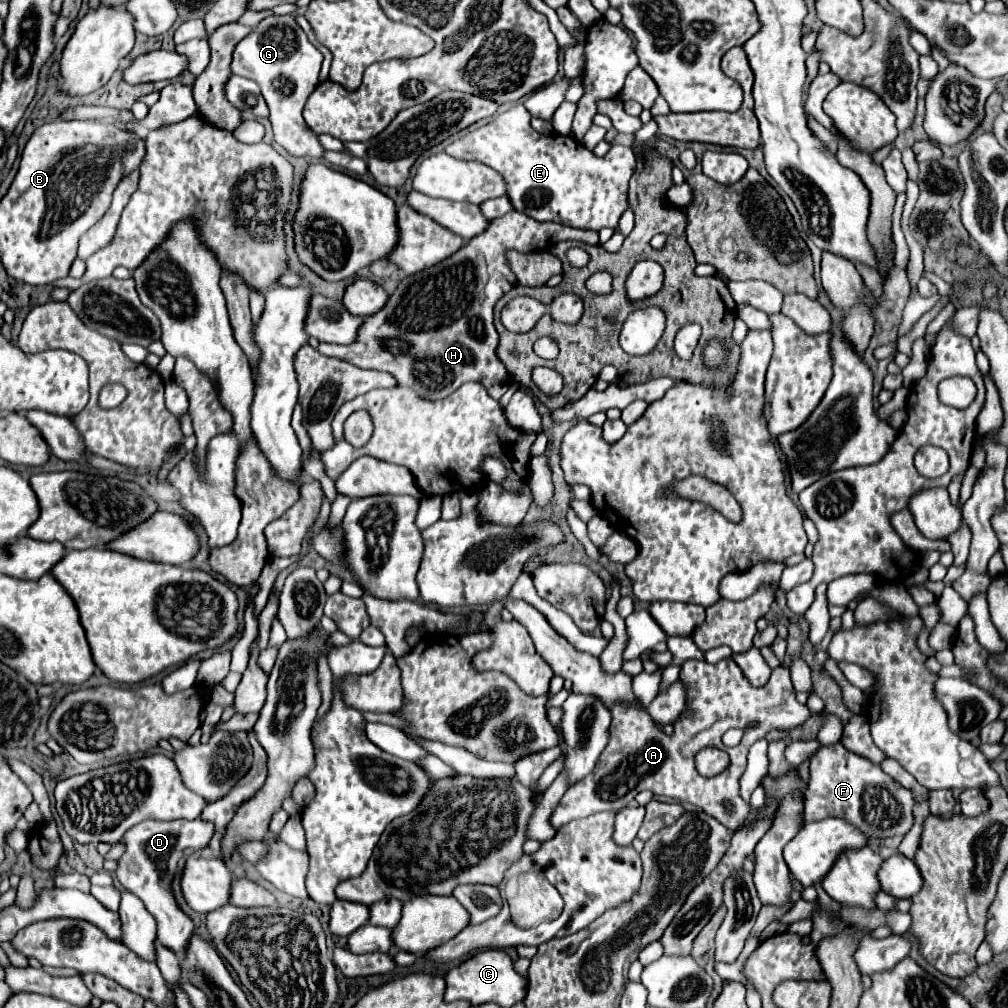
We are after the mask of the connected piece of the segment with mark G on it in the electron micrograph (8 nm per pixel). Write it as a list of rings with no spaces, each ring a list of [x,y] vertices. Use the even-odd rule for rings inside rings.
[[[270,15],[264,17],[252,33],[248,33],[234,47],[230,69],[234,75],[252,79],[260,85],[262,97],[270,109],[270,123],[274,129],[274,139],[294,157],[322,159],[324,147],[318,141],[318,135],[308,129],[302,119],[302,109],[318,85],[322,53],[308,41],[306,33],[298,27],[292,15]]]

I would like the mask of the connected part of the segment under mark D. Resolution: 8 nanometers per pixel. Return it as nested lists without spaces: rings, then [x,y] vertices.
[[[202,819],[186,821],[144,821],[124,833],[120,843],[124,845],[124,853],[118,859],[116,877],[122,887],[142,899],[146,909],[154,915],[158,923],[158,941],[172,949],[178,955],[184,955],[184,947],[194,931],[194,921],[178,907],[172,893],[172,875],[178,869],[178,861],[182,857],[190,857],[212,839],[214,827],[212,823],[204,823]]]

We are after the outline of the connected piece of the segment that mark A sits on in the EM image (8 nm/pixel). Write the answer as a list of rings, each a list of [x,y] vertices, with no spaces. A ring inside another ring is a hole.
[[[722,659],[716,665],[710,665],[706,661],[686,661],[682,665],[680,671],[680,679],[684,679],[684,685],[688,687],[688,707],[686,711],[676,719],[674,723],[674,733],[672,735],[664,735],[648,717],[648,713],[644,709],[634,709],[632,705],[626,703],[616,703],[610,711],[612,711],[612,733],[610,733],[610,741],[604,747],[604,751],[598,757],[596,769],[586,775],[584,779],[580,779],[578,783],[574,783],[572,787],[568,787],[568,791],[564,793],[564,797],[558,801],[554,813],[550,815],[550,825],[554,829],[560,829],[562,825],[574,821],[574,819],[584,819],[588,815],[600,813],[600,811],[618,811],[624,809],[630,801],[634,801],[636,793],[648,789],[654,795],[664,795],[664,797],[672,797],[678,801],[688,801],[696,807],[700,807],[706,815],[714,817],[718,823],[722,823],[724,827],[728,827],[730,831],[736,831],[738,827],[744,827],[748,813],[750,813],[750,805],[740,797],[740,777],[744,773],[746,767],[746,755],[748,755],[748,747],[756,741],[762,739],[768,731],[772,729],[788,729],[788,727],[798,727],[800,723],[804,723],[810,716],[810,709],[806,705],[802,705],[796,701],[794,697],[794,687],[790,681],[790,671],[786,667],[778,667],[773,669],[770,679],[764,687],[754,687],[750,685],[750,681],[742,675],[742,669],[734,663],[734,659]],[[728,729],[744,729],[744,737],[736,747],[726,747],[722,743],[722,735]],[[704,747],[716,747],[722,749],[730,755],[730,765],[726,771],[722,771],[716,777],[702,777],[698,775],[696,767],[694,767],[694,755],[704,749]],[[722,801],[730,801],[734,805],[732,813],[726,813]]]

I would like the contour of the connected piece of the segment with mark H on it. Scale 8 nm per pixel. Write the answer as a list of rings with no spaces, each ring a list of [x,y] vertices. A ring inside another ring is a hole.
[[[518,211],[492,219],[482,235],[470,239],[444,263],[402,279],[384,311],[378,311],[364,321],[356,343],[320,343],[318,351],[346,359],[360,369],[386,371],[398,385],[412,387],[424,399],[444,399],[462,383],[478,381],[486,387],[488,395],[498,401],[510,387],[510,375],[500,359],[496,359],[498,333],[492,323],[492,309],[504,293],[516,287],[516,277],[508,265],[506,251],[543,251],[564,239],[598,245],[598,231],[580,231],[560,223],[540,223]]]

